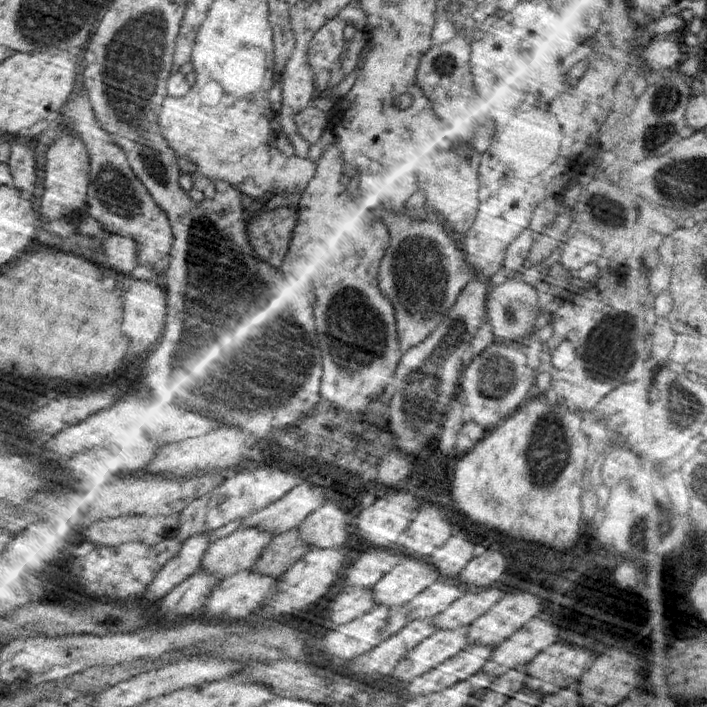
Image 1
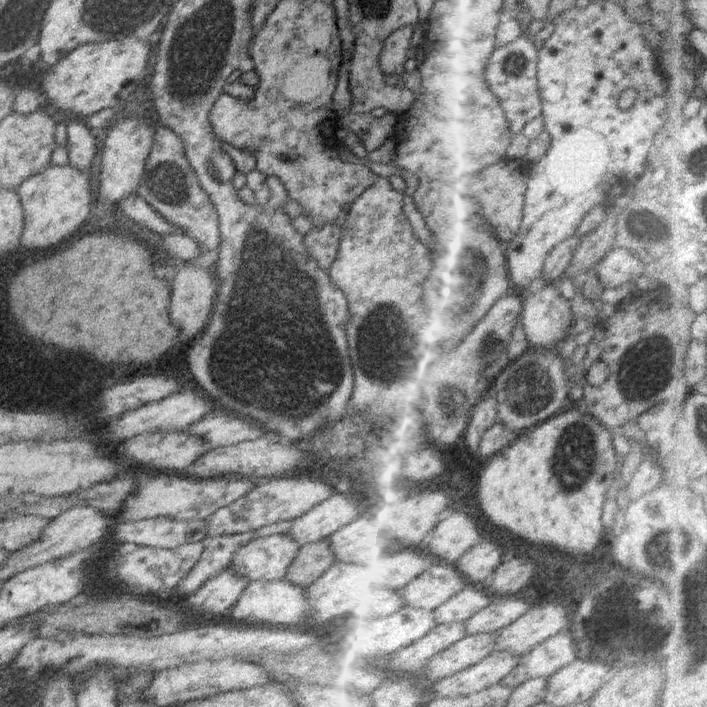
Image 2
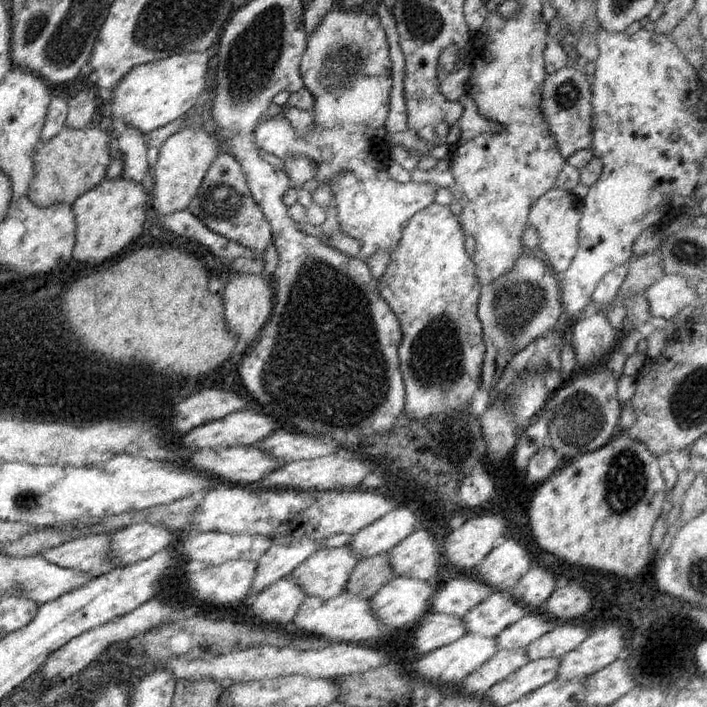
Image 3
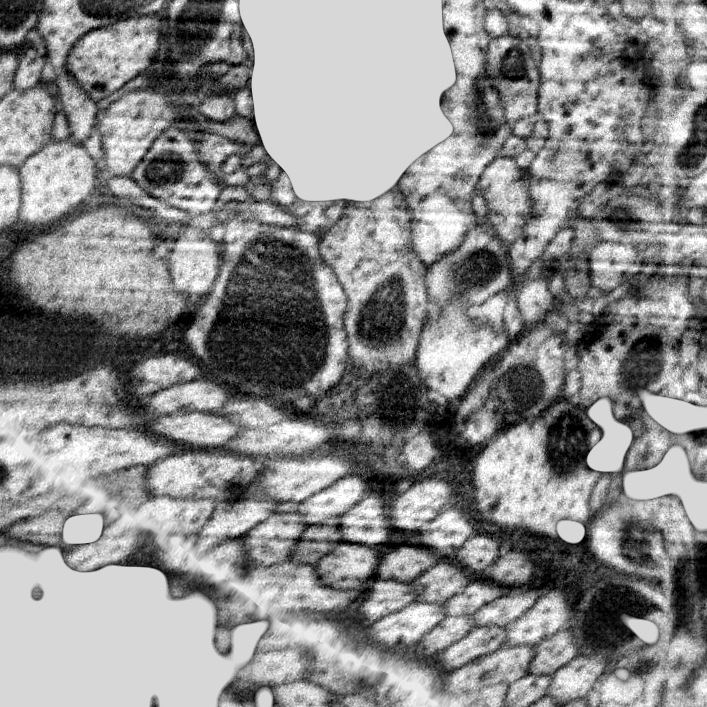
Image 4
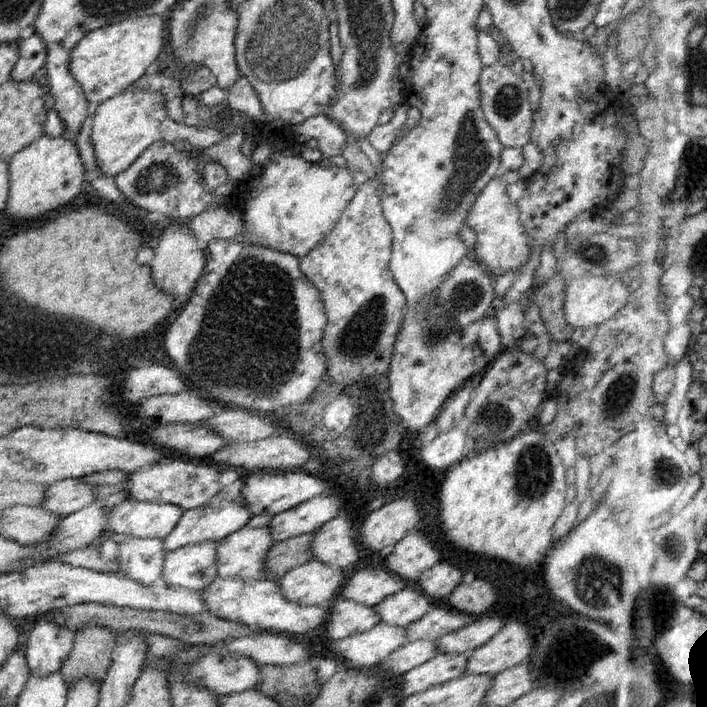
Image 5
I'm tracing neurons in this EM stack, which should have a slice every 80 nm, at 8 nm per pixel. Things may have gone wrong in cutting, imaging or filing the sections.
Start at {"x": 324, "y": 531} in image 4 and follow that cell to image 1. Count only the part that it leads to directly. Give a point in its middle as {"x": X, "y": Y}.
{"x": 286, "y": 550}

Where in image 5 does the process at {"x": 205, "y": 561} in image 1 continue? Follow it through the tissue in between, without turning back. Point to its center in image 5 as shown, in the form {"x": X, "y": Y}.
{"x": 241, "y": 556}

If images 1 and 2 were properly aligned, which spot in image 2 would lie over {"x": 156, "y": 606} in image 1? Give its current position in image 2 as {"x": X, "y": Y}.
{"x": 173, "y": 613}

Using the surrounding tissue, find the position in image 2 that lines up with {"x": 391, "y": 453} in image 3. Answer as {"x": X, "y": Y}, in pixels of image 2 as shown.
{"x": 338, "y": 435}

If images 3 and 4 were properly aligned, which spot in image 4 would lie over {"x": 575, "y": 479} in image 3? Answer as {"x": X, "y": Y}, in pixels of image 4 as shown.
{"x": 517, "y": 450}

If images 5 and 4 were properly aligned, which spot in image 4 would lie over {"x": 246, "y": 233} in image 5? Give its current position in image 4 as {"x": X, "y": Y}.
{"x": 264, "y": 217}

